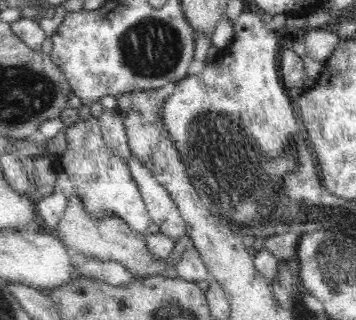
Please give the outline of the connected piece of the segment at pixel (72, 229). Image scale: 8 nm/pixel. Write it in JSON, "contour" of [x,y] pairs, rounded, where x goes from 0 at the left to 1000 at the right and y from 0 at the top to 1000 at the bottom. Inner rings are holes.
{"contour":[[[199,609],[185,631],[183,656],[163,694],[154,734],[211,800],[236,794],[289,819],[331,819],[357,834],[368,853],[399,866],[435,859],[486,869],[497,856],[492,831],[478,831],[463,806],[438,806],[416,788],[410,750],[399,731],[379,725],[351,684],[317,669],[295,669],[284,681],[261,681],[239,659],[239,638],[228,616]]]}

